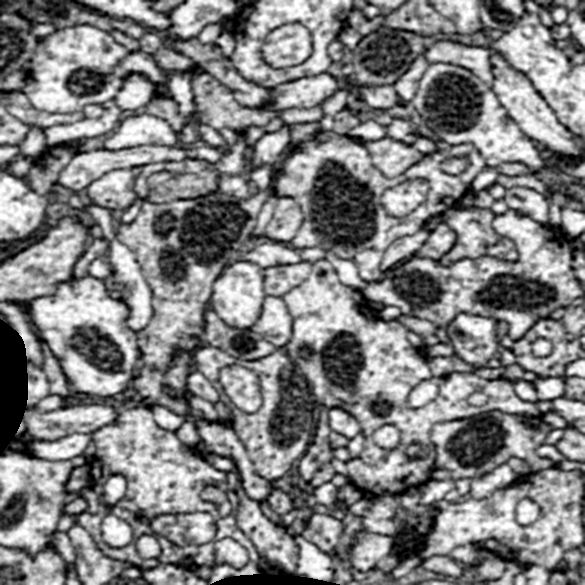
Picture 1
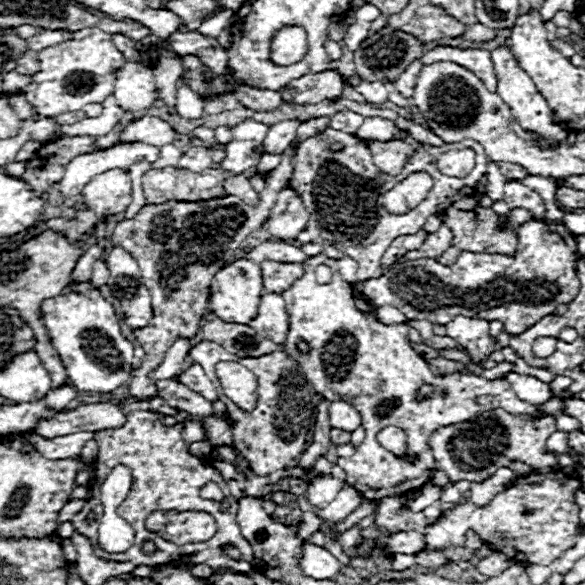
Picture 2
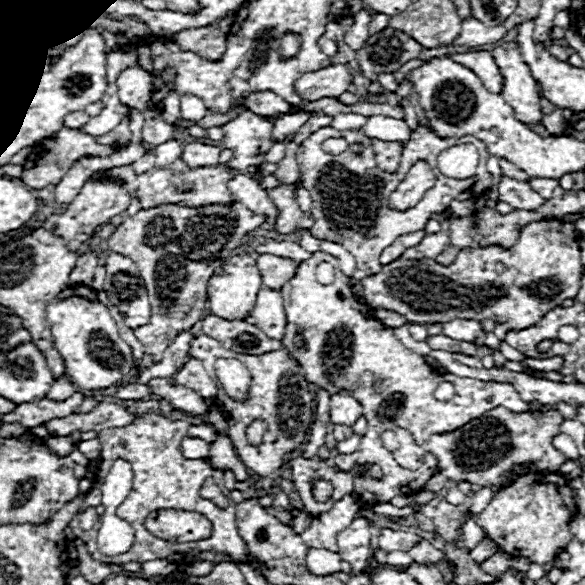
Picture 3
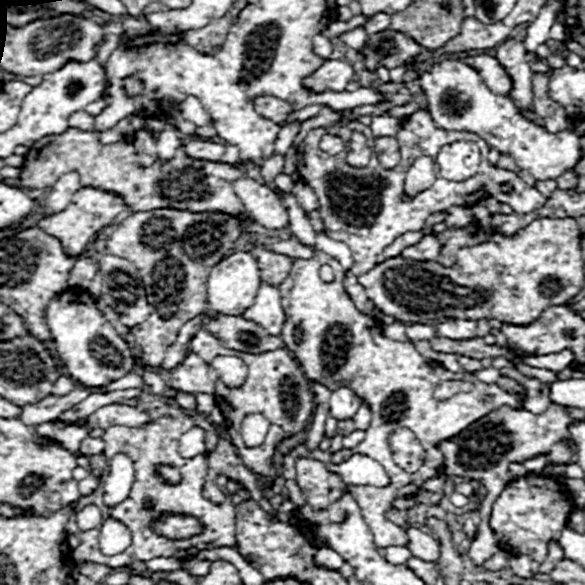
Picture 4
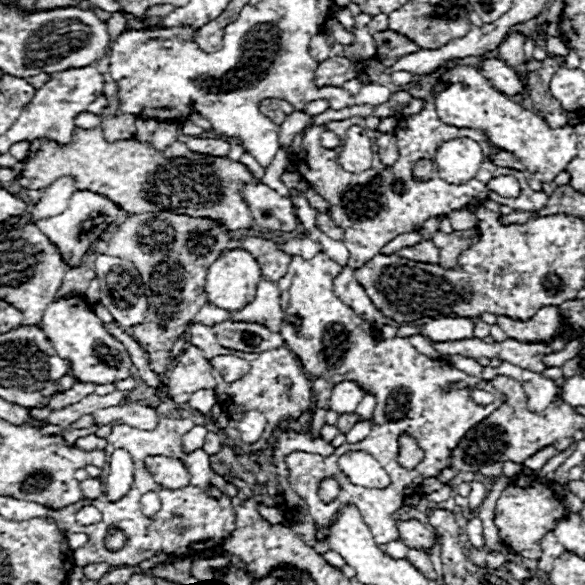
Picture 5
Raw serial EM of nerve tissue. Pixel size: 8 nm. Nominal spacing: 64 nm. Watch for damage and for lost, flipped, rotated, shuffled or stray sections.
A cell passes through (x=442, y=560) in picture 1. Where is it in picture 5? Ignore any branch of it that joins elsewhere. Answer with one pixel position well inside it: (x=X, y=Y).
(x=413, y=535)

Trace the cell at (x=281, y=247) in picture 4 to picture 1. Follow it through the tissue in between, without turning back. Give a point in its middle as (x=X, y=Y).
(x=266, y=256)

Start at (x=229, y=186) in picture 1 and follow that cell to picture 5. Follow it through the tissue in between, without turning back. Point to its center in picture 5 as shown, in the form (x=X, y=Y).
(x=270, y=211)

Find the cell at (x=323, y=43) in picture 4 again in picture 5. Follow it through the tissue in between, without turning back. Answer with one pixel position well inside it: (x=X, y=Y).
(x=319, y=49)

